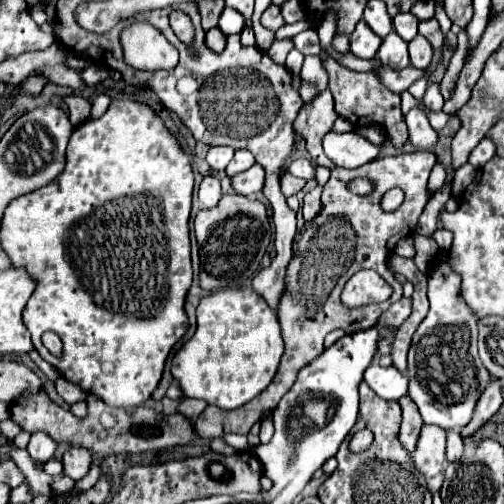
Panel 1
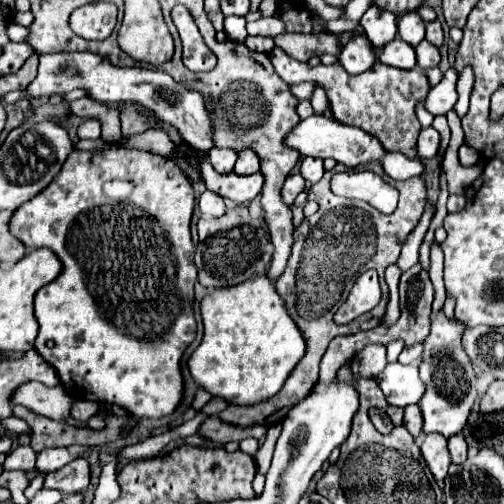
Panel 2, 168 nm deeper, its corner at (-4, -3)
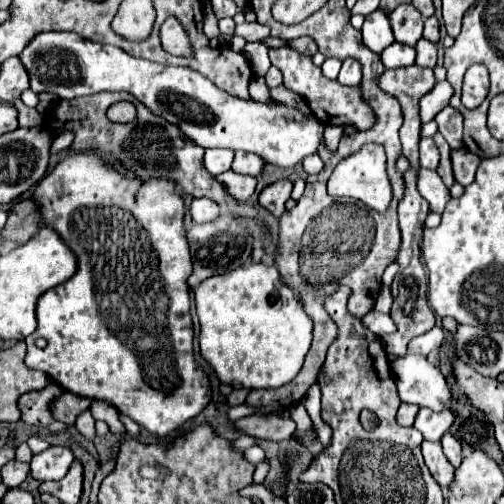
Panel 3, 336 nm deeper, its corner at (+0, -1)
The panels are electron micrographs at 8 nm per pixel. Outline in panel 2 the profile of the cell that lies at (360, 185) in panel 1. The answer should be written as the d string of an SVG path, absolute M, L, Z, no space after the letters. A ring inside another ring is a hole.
M373 172L335 174L331 180L331 190L337 196L365 200L383 214L391 214L399 198L399 192Z

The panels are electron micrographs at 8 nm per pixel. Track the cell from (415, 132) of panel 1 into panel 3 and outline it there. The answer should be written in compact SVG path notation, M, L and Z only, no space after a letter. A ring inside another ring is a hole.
M421 138L419 154L421 154L421 168L437 170L437 166L439 166L439 150L437 150L433 138Z

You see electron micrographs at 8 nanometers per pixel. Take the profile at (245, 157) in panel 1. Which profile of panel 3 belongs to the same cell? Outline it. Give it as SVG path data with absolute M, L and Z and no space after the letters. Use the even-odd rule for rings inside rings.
M235 152L233 160L233 172L237 174L249 174L249 176L259 176L265 168L265 162L261 158L255 158L255 154L247 152Z

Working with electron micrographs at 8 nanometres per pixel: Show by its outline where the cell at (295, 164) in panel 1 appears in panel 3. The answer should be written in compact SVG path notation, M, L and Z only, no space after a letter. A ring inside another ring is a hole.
M311 154L303 160L303 168L307 174L319 174L323 170L323 162L319 158L319 154Z

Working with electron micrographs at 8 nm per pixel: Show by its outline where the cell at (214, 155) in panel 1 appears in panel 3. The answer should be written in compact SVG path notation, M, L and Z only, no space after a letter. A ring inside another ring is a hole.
M205 150L205 168L217 176L221 172L227 172L233 162L231 150Z

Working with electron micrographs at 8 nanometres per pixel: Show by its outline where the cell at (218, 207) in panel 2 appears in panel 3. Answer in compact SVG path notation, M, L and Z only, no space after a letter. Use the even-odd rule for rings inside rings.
M195 198L191 202L189 212L191 212L193 222L211 222L219 216L221 208L219 208L217 202L211 202L209 198Z

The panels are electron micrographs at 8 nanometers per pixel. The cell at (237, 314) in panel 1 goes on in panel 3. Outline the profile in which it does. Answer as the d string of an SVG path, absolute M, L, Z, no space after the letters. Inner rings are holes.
M261 262L259 264L247 264L247 266L235 268L233 272L225 272L225 274L207 278L195 290L195 306L197 306L197 316L199 316L199 322L201 322L201 354L213 366L213 370L217 372L217 376L219 376L219 380L223 384L231 384L233 388L251 388L251 390L257 390L257 388L277 388L277 386L283 386L283 384L291 382L295 378L295 374L301 370L303 360L305 360L305 356L309 352L309 346L311 346L313 322L307 316L307 312L303 310L303 302L299 300L299 294L295 290L291 290L287 284L283 284L281 274L279 274L279 270L275 266L265 266Z

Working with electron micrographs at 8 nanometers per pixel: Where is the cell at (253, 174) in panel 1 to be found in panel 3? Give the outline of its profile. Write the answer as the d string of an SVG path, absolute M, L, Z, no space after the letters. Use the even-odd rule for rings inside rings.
M227 170L227 172L219 174L217 180L225 186L225 190L227 190L233 198L239 198L239 200L249 200L249 198L253 196L255 184L257 184L257 178L243 176L243 174L235 174L233 170Z

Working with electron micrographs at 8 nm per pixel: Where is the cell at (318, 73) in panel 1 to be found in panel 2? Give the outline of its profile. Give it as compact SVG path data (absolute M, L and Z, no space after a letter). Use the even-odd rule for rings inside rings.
M315 84L313 96L311 96L311 106L313 106L313 110L321 114L321 112L327 108L327 104L329 104L329 100L327 100L327 96L325 96L323 86L321 86L321 84Z

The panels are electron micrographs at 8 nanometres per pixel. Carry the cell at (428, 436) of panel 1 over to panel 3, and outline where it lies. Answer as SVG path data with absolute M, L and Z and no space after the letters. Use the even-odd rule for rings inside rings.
M423 442L421 450L423 450L425 464L427 464L431 476L437 480L437 484L439 486L449 486L455 478L455 468L451 466L451 462L447 462L439 442Z

